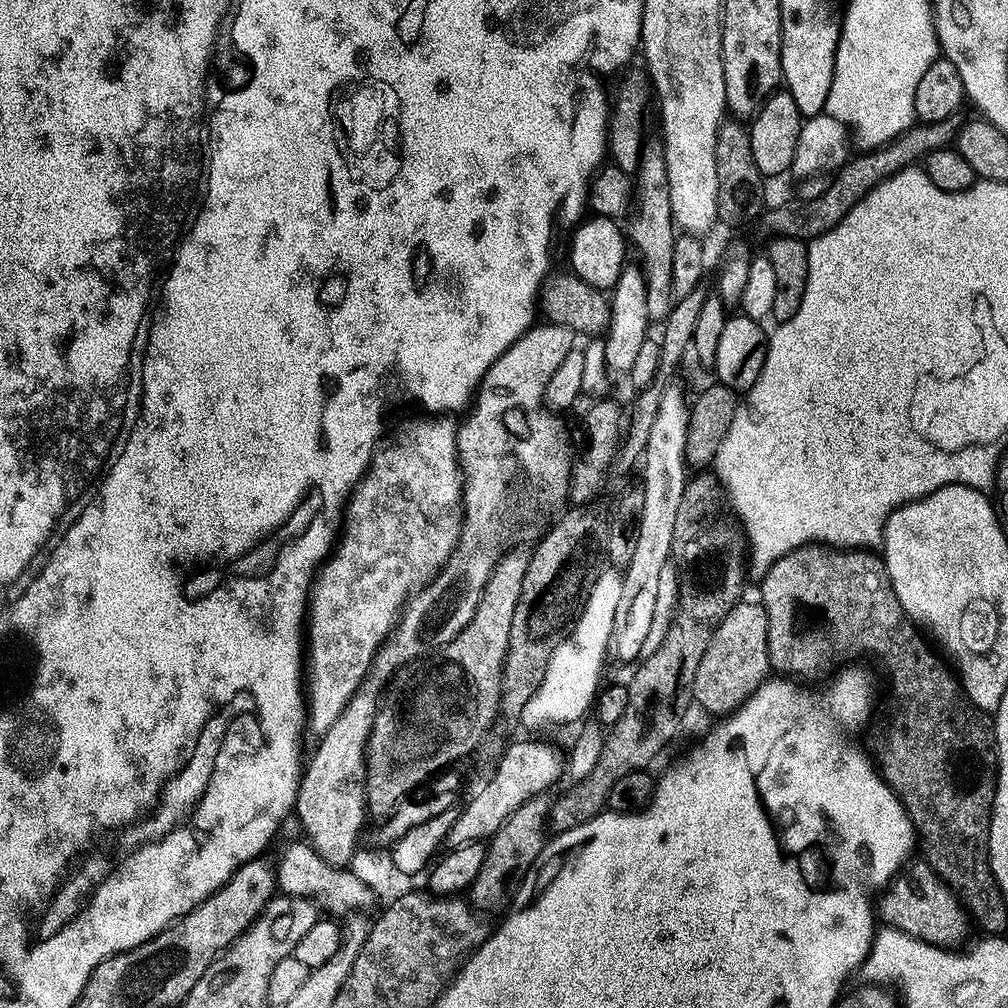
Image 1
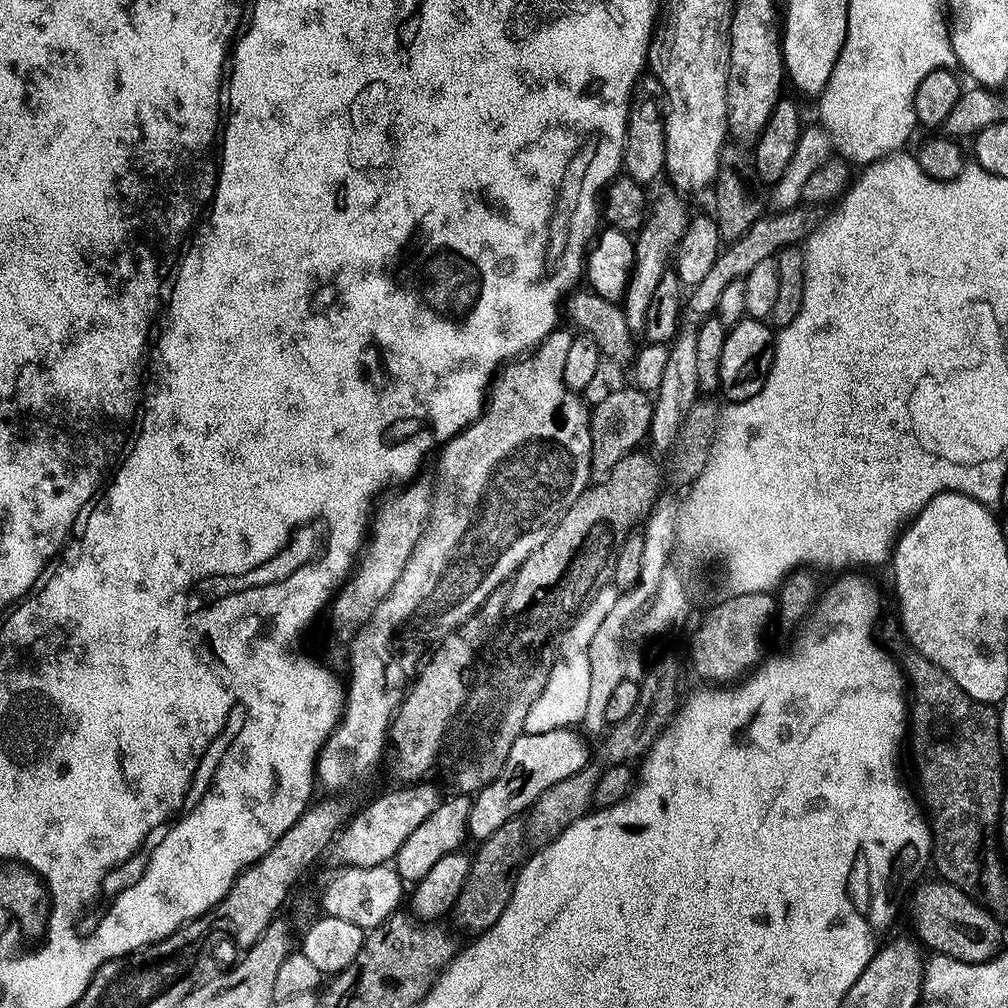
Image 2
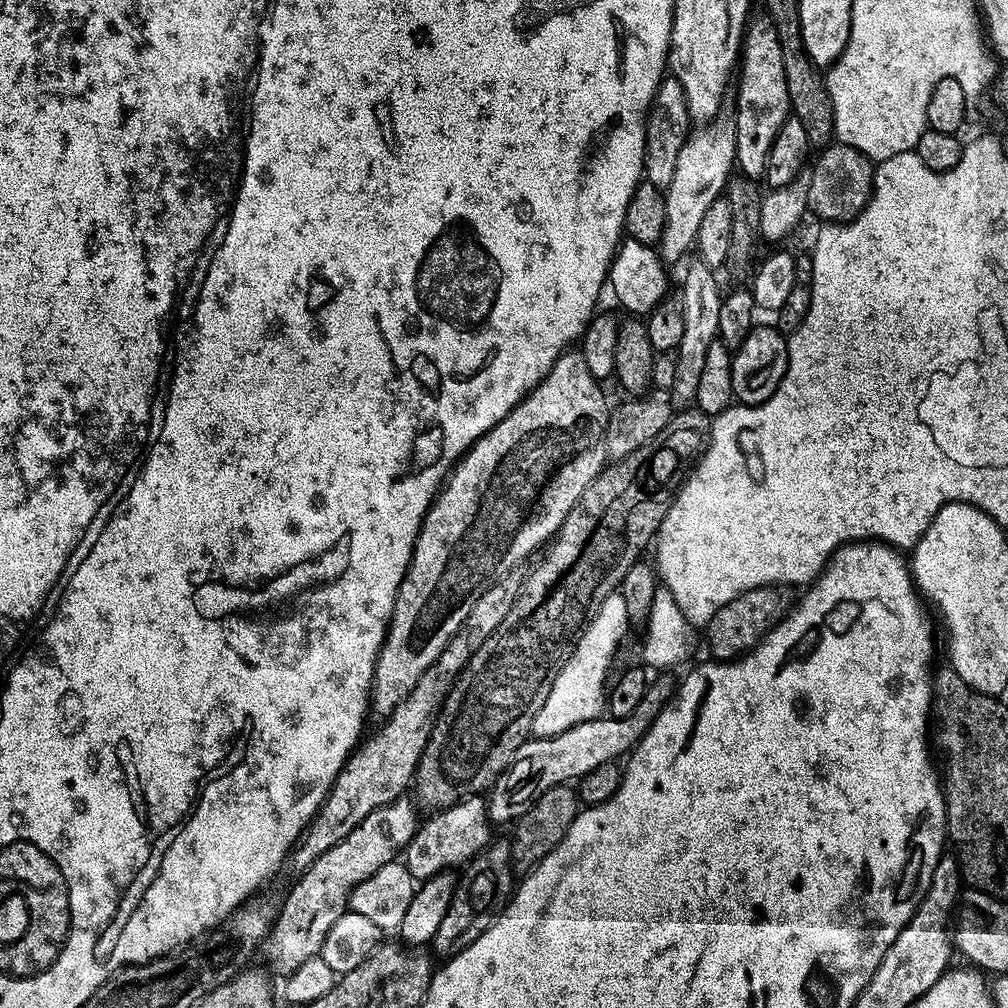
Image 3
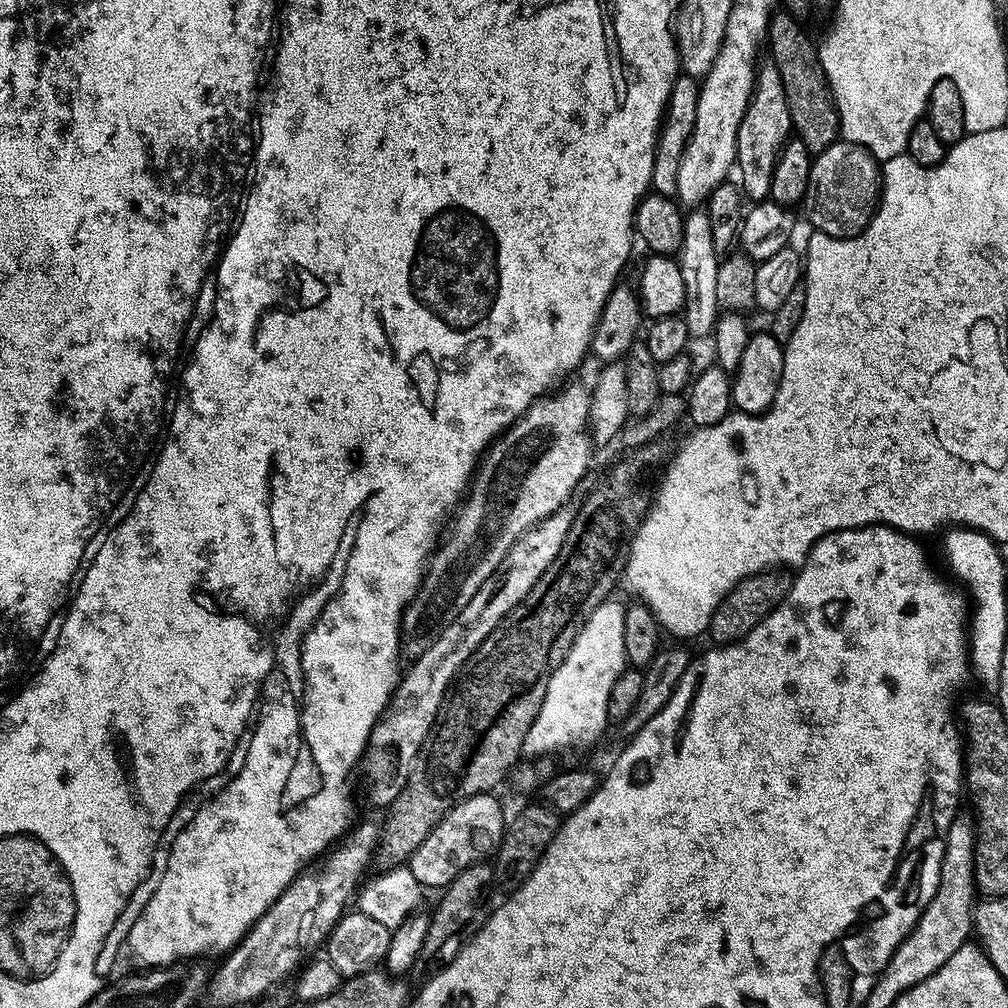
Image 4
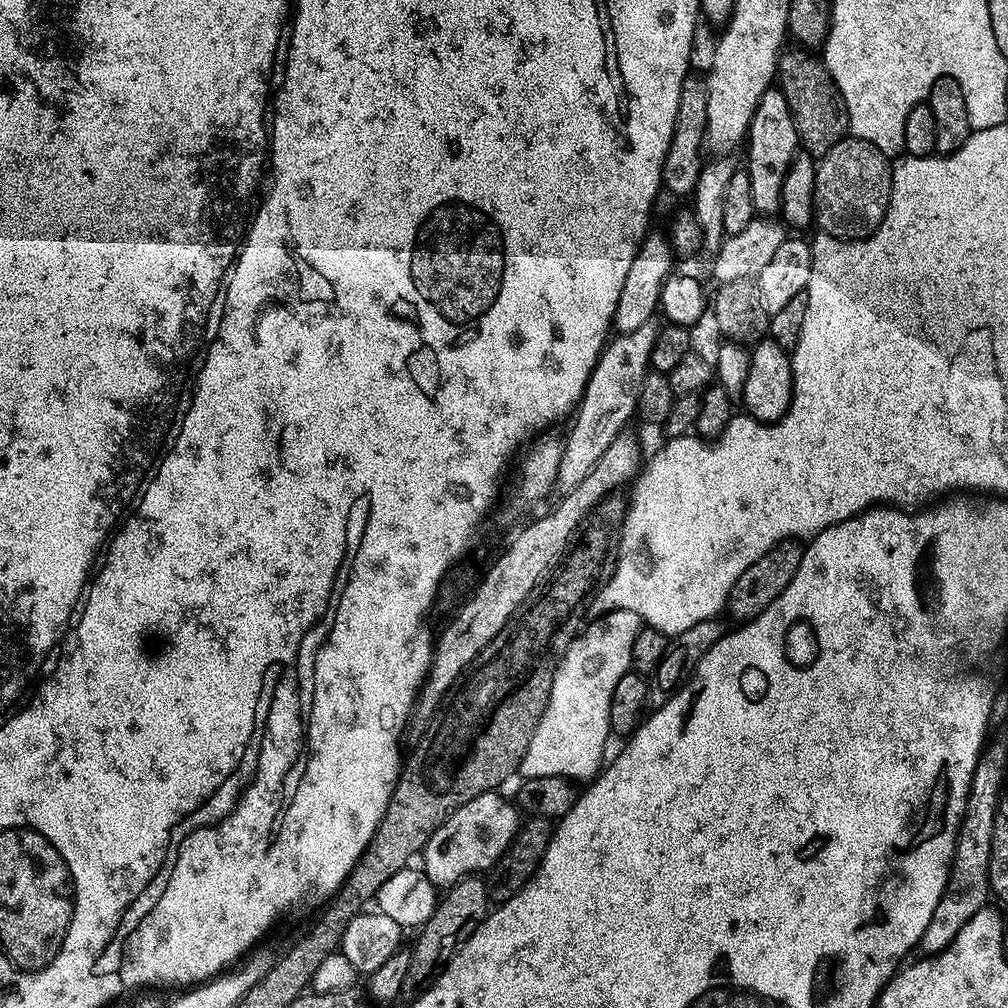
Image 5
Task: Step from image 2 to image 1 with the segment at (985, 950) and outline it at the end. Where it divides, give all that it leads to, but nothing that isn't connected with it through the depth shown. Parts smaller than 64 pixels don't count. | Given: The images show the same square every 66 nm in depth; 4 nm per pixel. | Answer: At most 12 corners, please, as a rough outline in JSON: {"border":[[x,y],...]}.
{"border":[[926,863],[897,875],[879,919],[949,950],[970,916]]}

